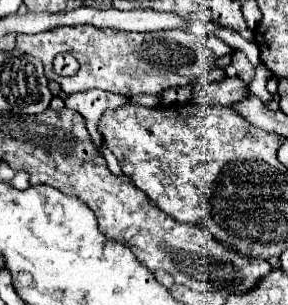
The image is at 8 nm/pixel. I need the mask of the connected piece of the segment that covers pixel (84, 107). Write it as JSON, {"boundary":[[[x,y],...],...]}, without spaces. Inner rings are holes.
{"boundary":[[[87,90],[87,92],[69,95],[64,102],[66,108],[79,112],[85,118],[91,139],[97,150],[101,152],[102,136],[97,129],[99,116],[107,108],[117,108],[117,106],[127,104],[127,97],[117,96],[117,94],[111,94],[111,92],[103,92],[103,90]]]}

